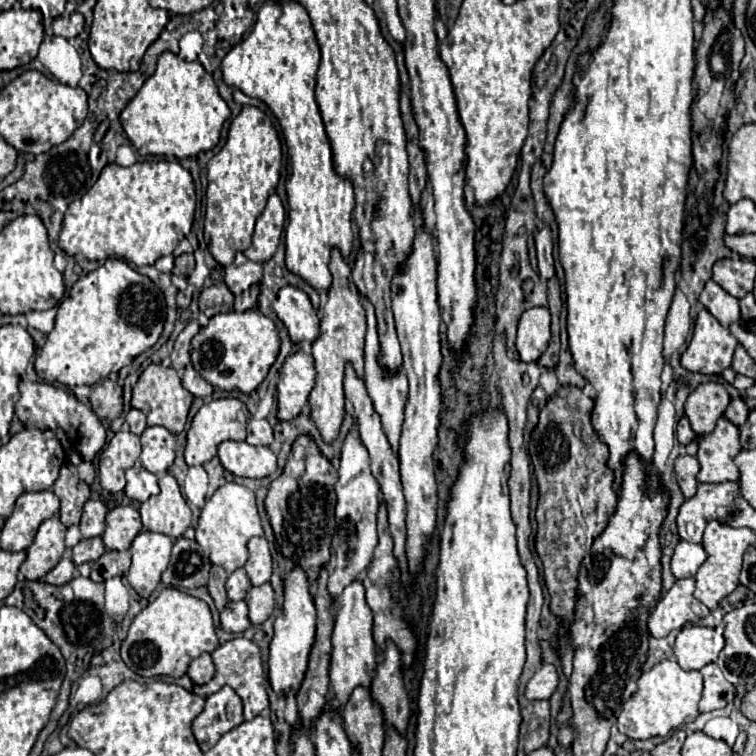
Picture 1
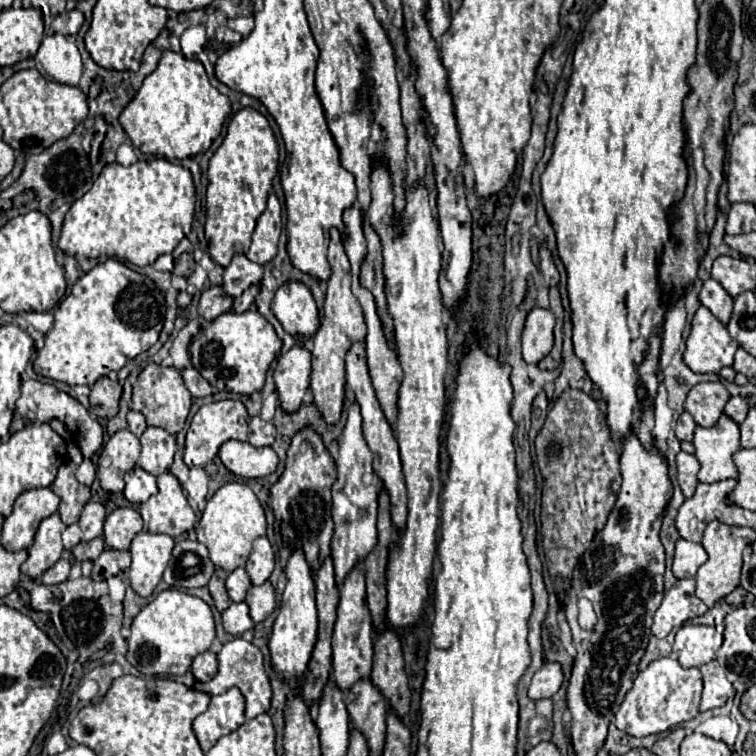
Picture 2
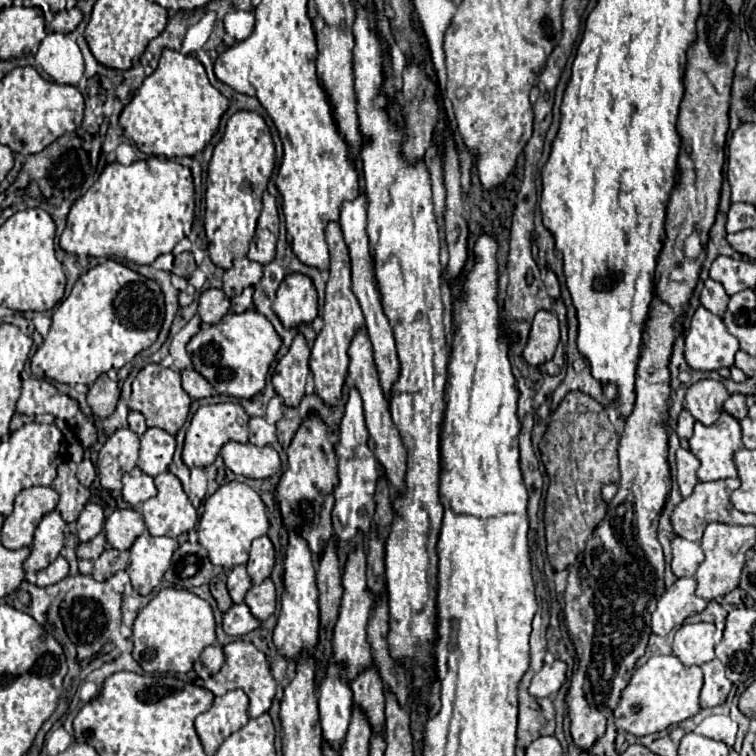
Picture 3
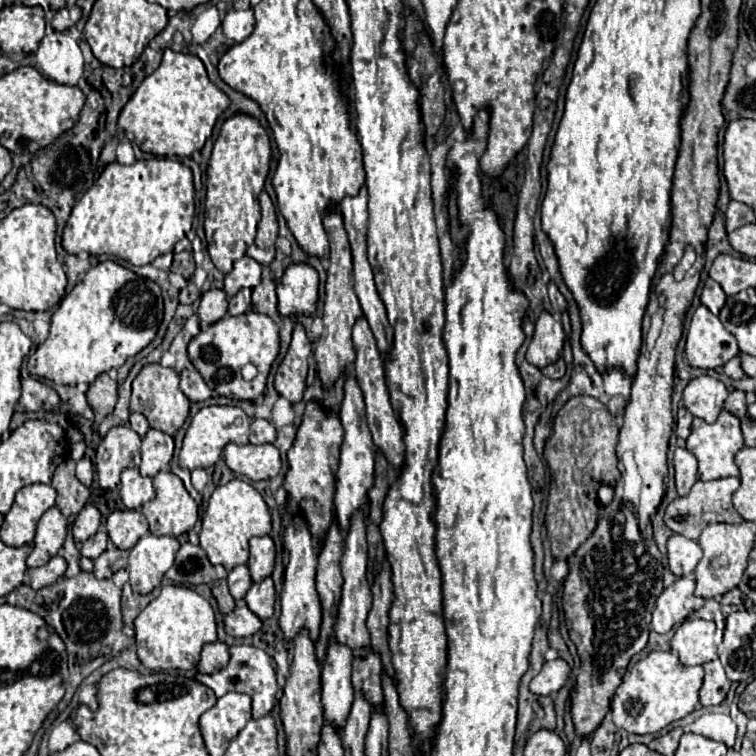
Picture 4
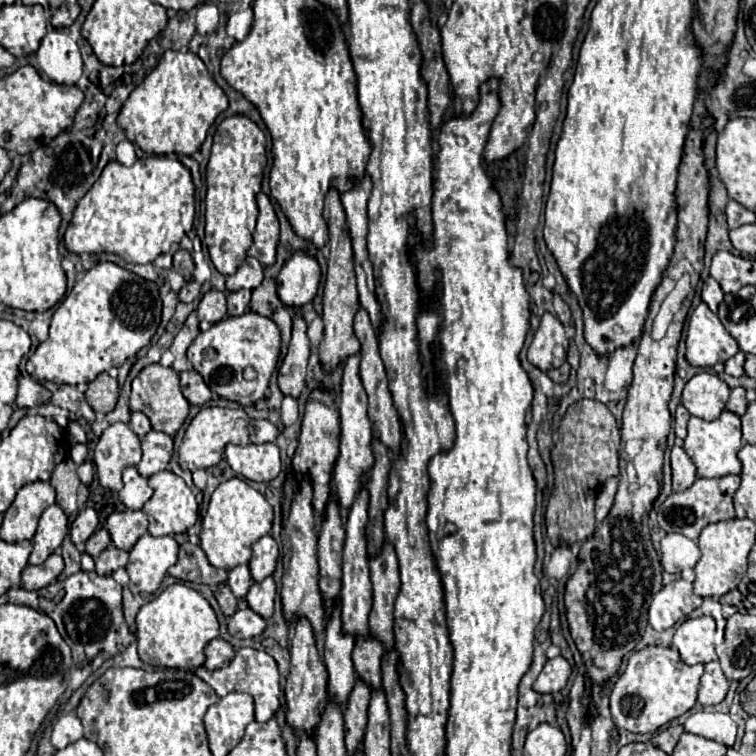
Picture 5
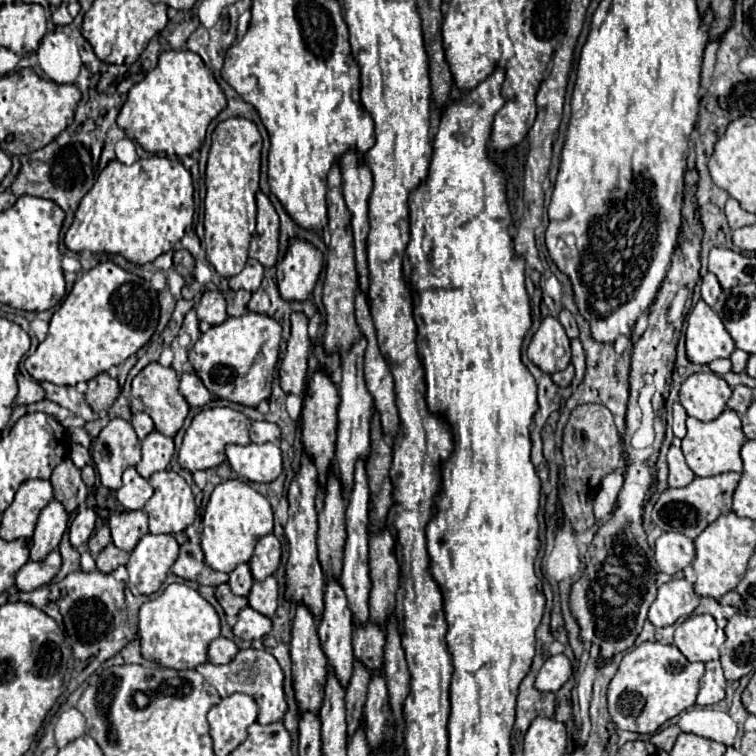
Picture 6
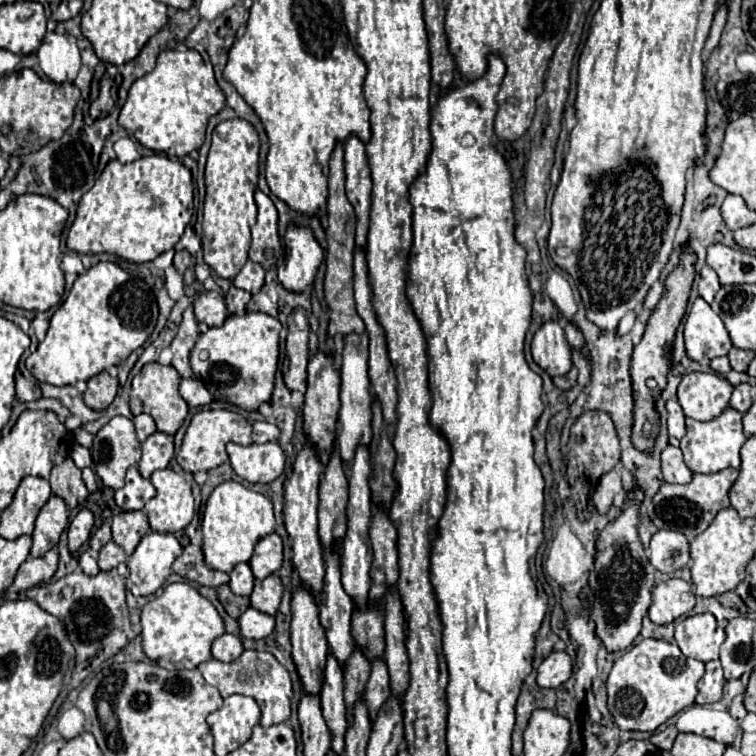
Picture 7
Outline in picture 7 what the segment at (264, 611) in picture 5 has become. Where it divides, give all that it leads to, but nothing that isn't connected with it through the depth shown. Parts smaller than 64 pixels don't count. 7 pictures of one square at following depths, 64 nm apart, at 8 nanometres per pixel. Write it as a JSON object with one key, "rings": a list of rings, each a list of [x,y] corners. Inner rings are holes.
{"rings":[[[276,574],[268,576],[266,580],[256,580],[254,592],[250,596],[250,606],[260,610],[260,612],[266,612],[266,614],[274,616],[278,612],[282,592],[284,592],[284,588],[282,588],[282,582]]]}

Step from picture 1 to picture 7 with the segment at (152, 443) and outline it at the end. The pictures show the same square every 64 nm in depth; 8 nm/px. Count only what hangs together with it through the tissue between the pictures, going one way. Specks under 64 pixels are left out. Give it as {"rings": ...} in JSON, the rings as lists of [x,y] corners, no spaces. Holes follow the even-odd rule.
{"rings":[[[156,432],[142,442],[142,458],[138,462],[138,470],[144,478],[150,478],[154,470],[166,468],[172,456],[174,456],[174,438]]]}

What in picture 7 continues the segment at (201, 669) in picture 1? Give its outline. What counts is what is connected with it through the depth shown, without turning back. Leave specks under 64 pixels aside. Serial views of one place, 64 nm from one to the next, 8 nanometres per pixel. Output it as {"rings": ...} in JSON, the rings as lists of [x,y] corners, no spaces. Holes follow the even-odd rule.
{"rings":[[[222,634],[212,644],[212,656],[220,662],[232,662],[244,652],[242,642],[236,634]]]}

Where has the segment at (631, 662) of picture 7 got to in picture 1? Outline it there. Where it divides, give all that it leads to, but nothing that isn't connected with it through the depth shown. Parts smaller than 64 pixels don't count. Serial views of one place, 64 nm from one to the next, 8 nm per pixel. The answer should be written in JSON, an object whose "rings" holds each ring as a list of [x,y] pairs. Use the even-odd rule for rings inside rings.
{"rings":[[[662,660],[638,678],[638,690],[624,702],[618,716],[618,730],[632,740],[666,736],[672,730],[694,722],[702,694],[702,674],[698,670],[682,670],[676,660]]]}

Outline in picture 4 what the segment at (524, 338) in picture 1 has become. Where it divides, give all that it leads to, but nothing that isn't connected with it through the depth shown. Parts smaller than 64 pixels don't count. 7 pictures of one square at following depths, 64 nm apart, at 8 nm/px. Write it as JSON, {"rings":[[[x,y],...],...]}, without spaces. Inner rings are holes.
{"rings":[[[542,312],[536,322],[536,330],[526,352],[526,360],[538,368],[544,368],[560,358],[562,348],[564,348],[562,322],[554,318],[550,312]]]}

